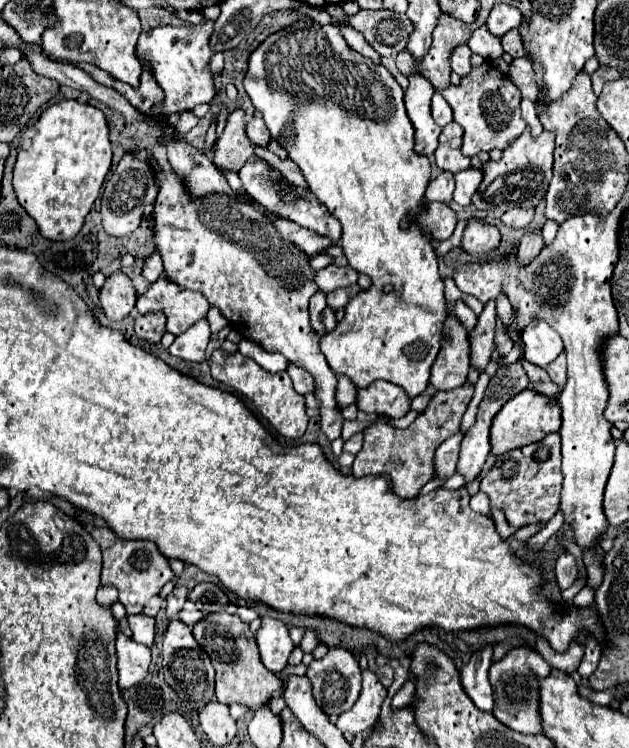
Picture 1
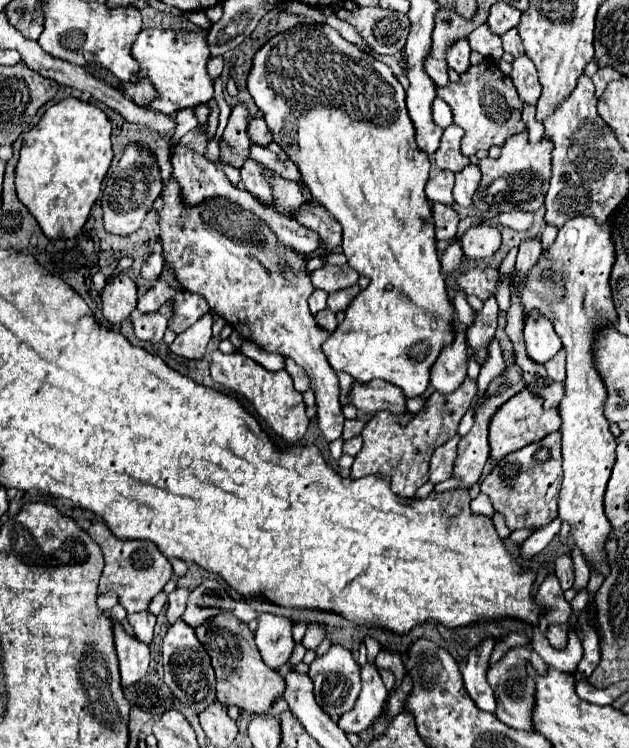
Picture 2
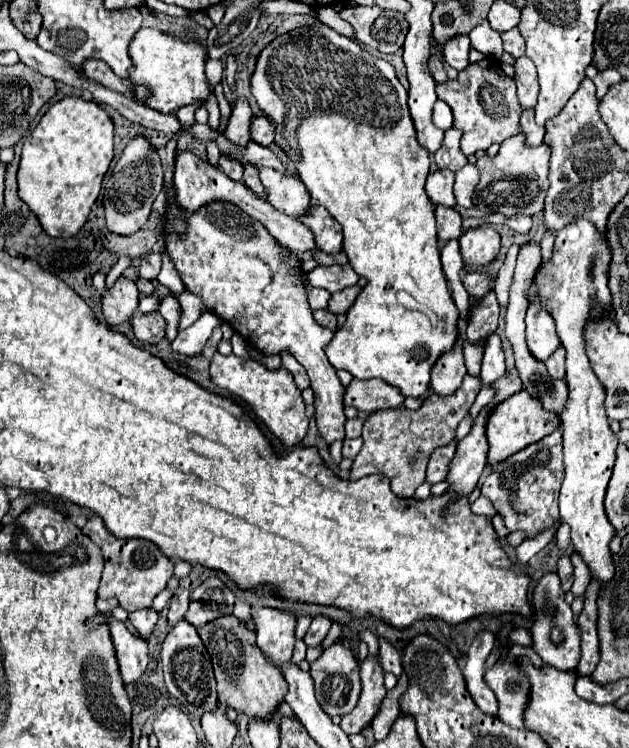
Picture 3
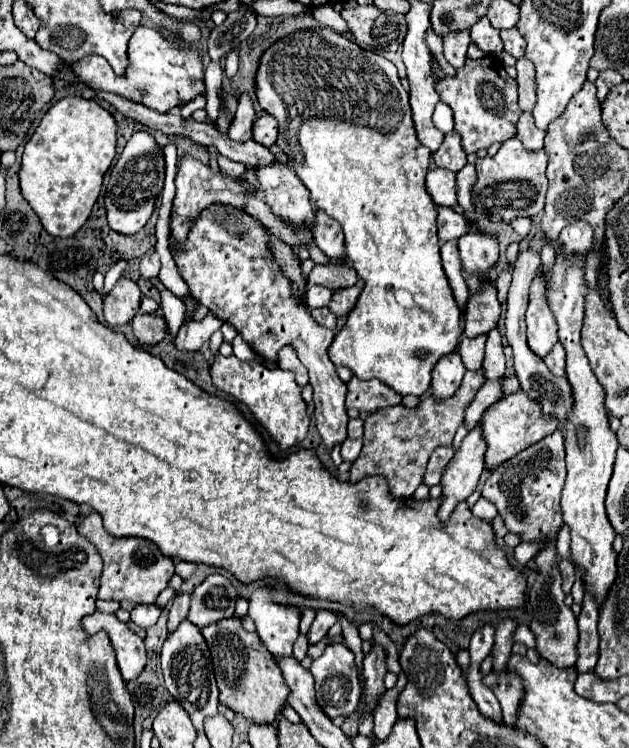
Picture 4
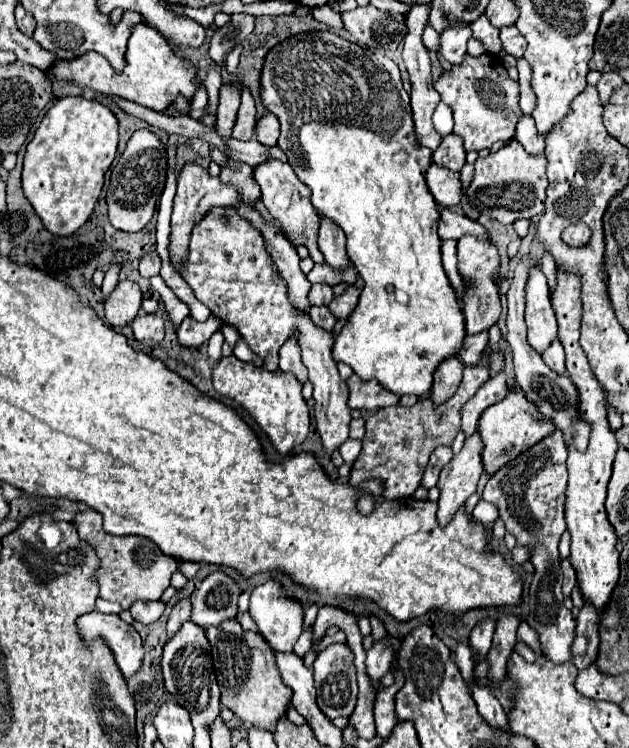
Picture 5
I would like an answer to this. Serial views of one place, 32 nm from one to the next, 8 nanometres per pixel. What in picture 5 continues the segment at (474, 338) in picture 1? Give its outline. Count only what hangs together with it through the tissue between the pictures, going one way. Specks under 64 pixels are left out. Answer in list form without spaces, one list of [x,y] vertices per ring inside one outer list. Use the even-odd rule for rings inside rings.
[[[464,236],[458,240],[458,270],[466,282],[470,282],[464,300],[464,320],[466,320],[466,336],[474,336],[478,332],[490,330],[500,316],[500,298],[498,298],[498,266],[500,256],[498,248],[492,240],[476,240],[476,236]]]

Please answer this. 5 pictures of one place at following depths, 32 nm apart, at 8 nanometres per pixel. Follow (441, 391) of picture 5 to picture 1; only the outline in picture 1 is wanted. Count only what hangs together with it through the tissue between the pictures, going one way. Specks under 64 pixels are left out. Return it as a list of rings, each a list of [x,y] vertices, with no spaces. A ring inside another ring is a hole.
[[[450,312],[442,334],[444,334],[442,348],[438,352],[436,362],[432,364],[430,384],[436,390],[454,390],[466,382],[470,370],[468,332],[458,322],[458,318]]]

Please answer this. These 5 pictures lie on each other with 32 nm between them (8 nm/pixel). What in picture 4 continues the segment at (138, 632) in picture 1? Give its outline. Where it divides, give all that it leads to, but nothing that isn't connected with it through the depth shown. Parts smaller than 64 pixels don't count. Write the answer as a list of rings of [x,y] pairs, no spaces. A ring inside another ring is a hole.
[[[150,604],[150,606],[136,606],[136,608],[130,612],[130,620],[132,620],[136,626],[140,626],[142,630],[148,630],[150,626],[156,624],[160,612],[162,612],[162,610],[156,608],[154,604]]]

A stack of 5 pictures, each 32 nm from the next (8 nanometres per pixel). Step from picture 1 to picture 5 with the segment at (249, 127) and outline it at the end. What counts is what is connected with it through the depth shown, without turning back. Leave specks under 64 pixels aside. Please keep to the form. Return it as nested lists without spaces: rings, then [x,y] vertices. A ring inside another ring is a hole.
[[[266,114],[262,118],[258,118],[256,122],[256,128],[254,128],[254,134],[256,134],[256,140],[264,146],[276,146],[278,142],[278,136],[280,136],[280,124],[278,124],[278,118],[272,116],[272,114]]]

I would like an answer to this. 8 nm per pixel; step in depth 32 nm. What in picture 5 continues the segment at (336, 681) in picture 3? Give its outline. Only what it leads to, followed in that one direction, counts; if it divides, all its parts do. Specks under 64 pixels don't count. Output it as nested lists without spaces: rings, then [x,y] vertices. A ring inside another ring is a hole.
[[[330,644],[326,650],[318,654],[318,658],[312,664],[314,680],[316,680],[316,702],[320,710],[330,718],[338,716],[350,716],[356,706],[358,696],[358,684],[356,684],[356,670],[354,670],[354,656],[352,650],[346,644]]]

